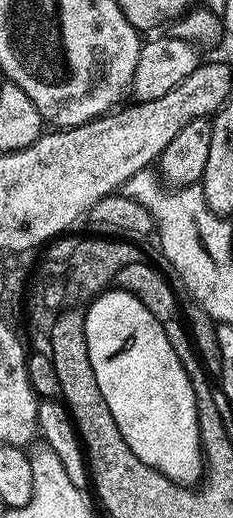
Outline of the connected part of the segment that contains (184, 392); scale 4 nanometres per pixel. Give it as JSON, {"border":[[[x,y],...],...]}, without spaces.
{"border":[[[117,287],[107,288],[93,298],[85,306],[84,316],[86,319],[86,346],[88,347],[88,359],[92,363],[92,375],[96,375],[100,395],[104,395],[104,403],[108,403],[108,411],[112,411],[112,419],[116,419],[116,427],[120,427],[120,435],[124,435],[124,443],[128,443],[128,447],[132,447],[132,455],[136,455],[136,459],[140,459],[148,467],[161,471],[175,485],[190,487],[201,482],[204,476],[204,454],[201,430],[198,428],[198,416],[196,415],[196,395],[192,391],[192,383],[186,374],[183,358],[174,350],[174,345],[170,342],[169,335],[166,334],[167,326],[158,321],[156,315],[152,315],[152,311],[148,311],[148,307],[144,307],[144,303],[140,303],[140,299],[136,299],[136,295]]]}

